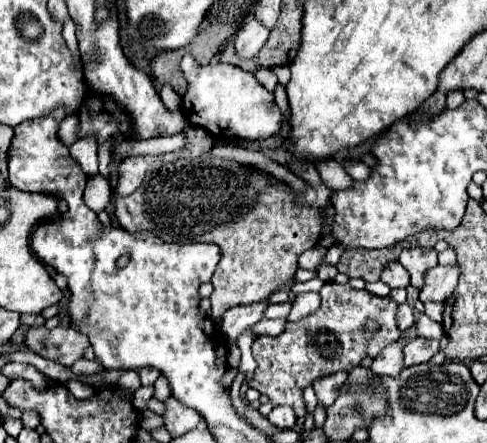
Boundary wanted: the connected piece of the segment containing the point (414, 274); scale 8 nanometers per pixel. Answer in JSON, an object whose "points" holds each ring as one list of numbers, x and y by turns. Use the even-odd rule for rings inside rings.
{"points":[[412,247,412,249,406,249,402,251,400,255,400,263,402,267,410,273,410,279,412,279,412,287,420,289,422,287,422,273,426,269,432,269,434,265,438,265,436,261,438,253,434,249,422,249,422,247]]}

